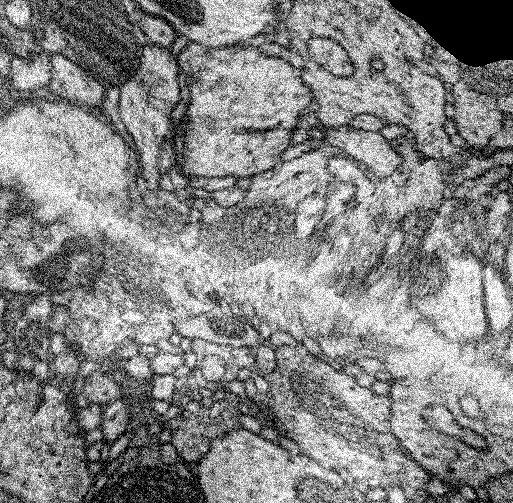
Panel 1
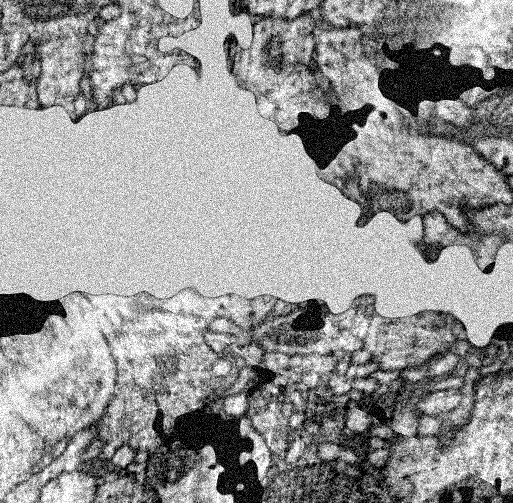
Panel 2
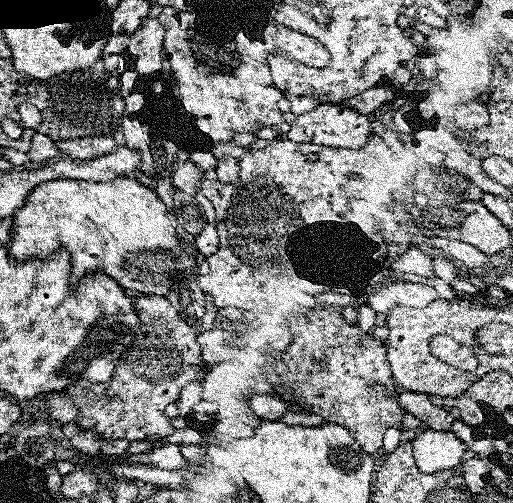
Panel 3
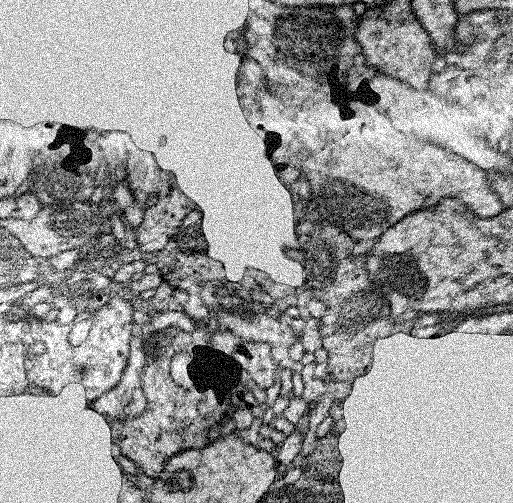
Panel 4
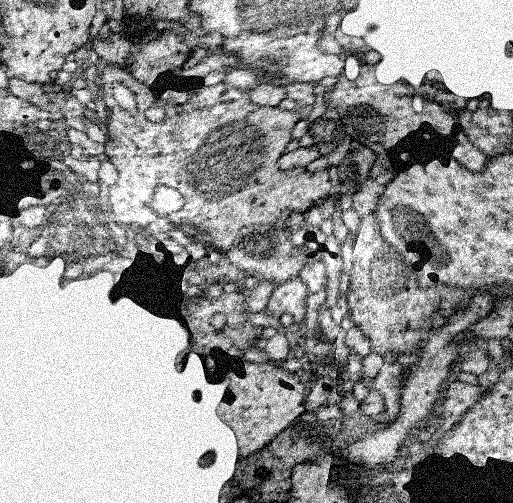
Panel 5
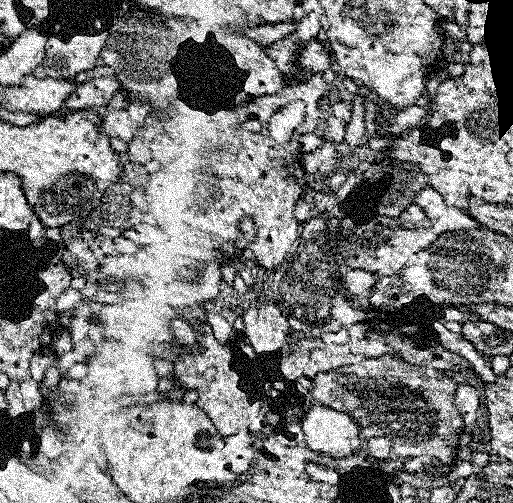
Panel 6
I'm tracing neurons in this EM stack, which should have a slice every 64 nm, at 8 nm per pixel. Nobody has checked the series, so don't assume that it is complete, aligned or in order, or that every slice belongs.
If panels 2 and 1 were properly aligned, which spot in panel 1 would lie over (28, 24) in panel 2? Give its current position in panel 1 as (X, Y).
(509, 98)

